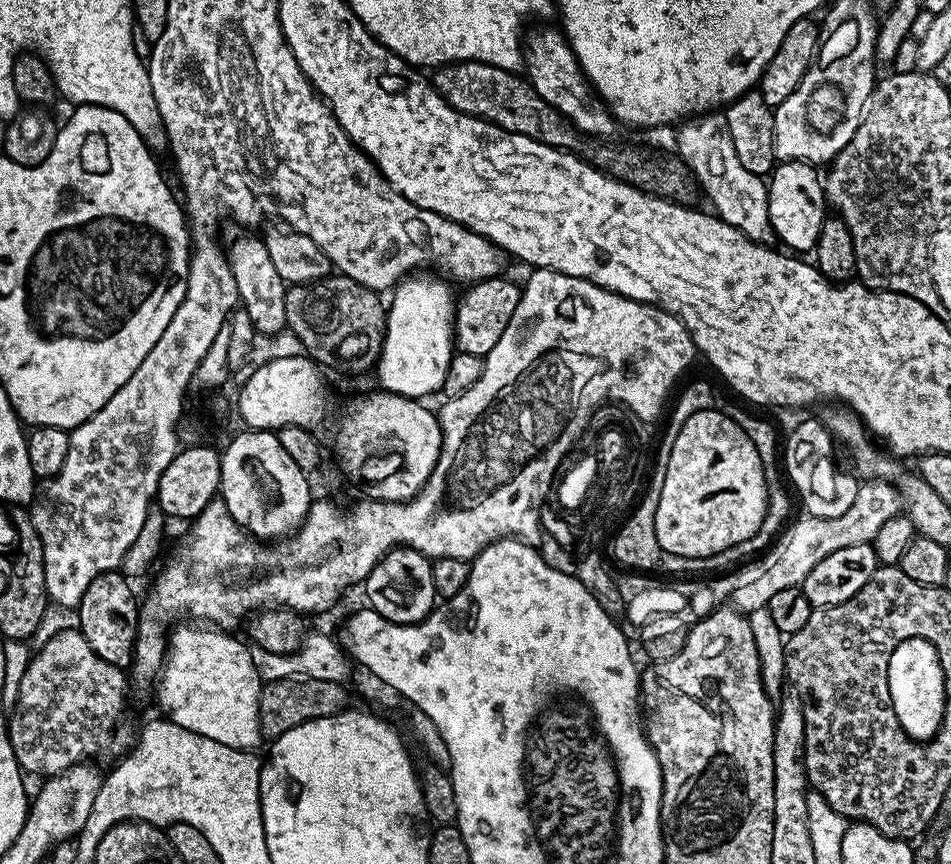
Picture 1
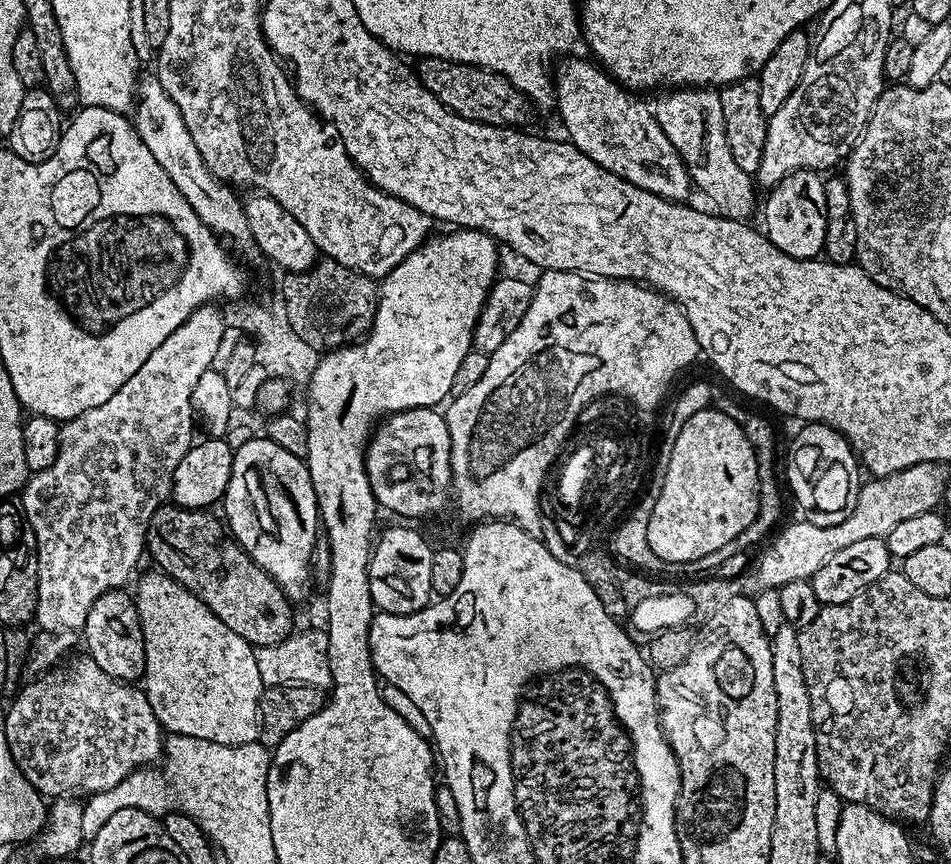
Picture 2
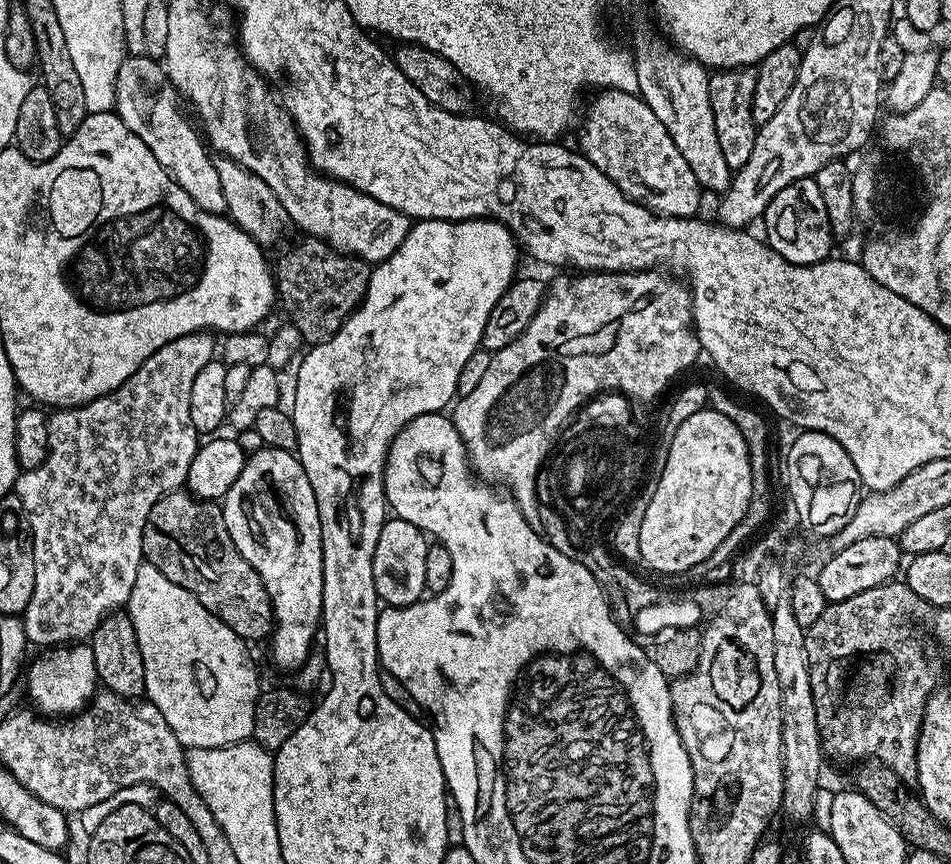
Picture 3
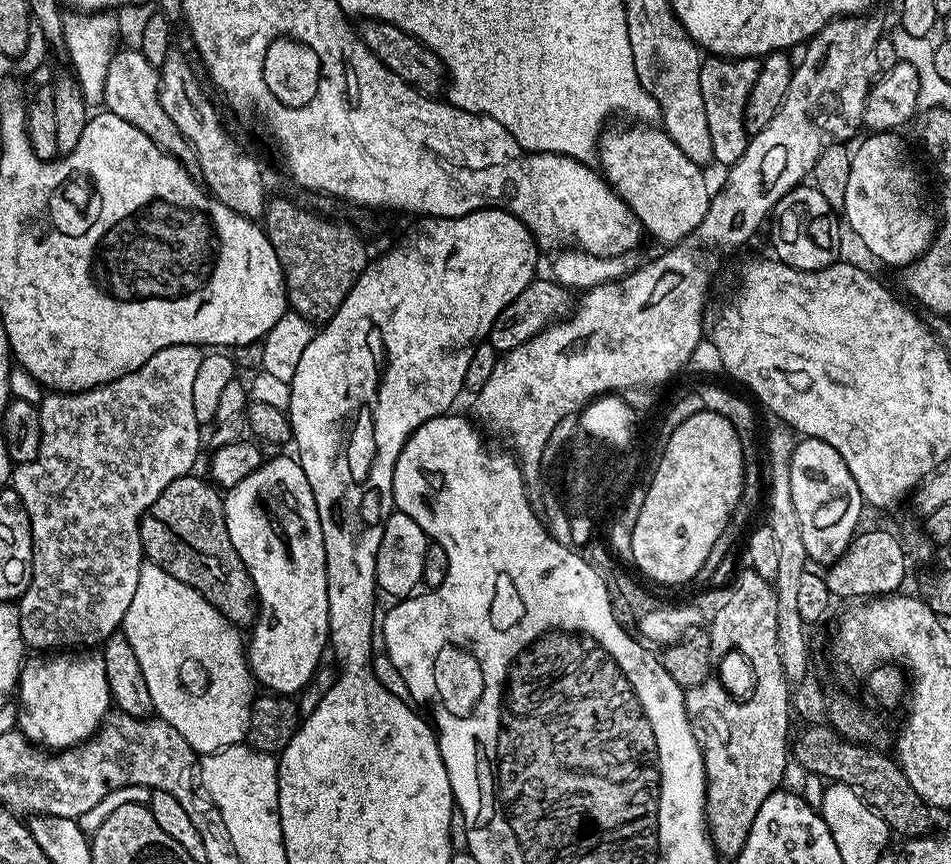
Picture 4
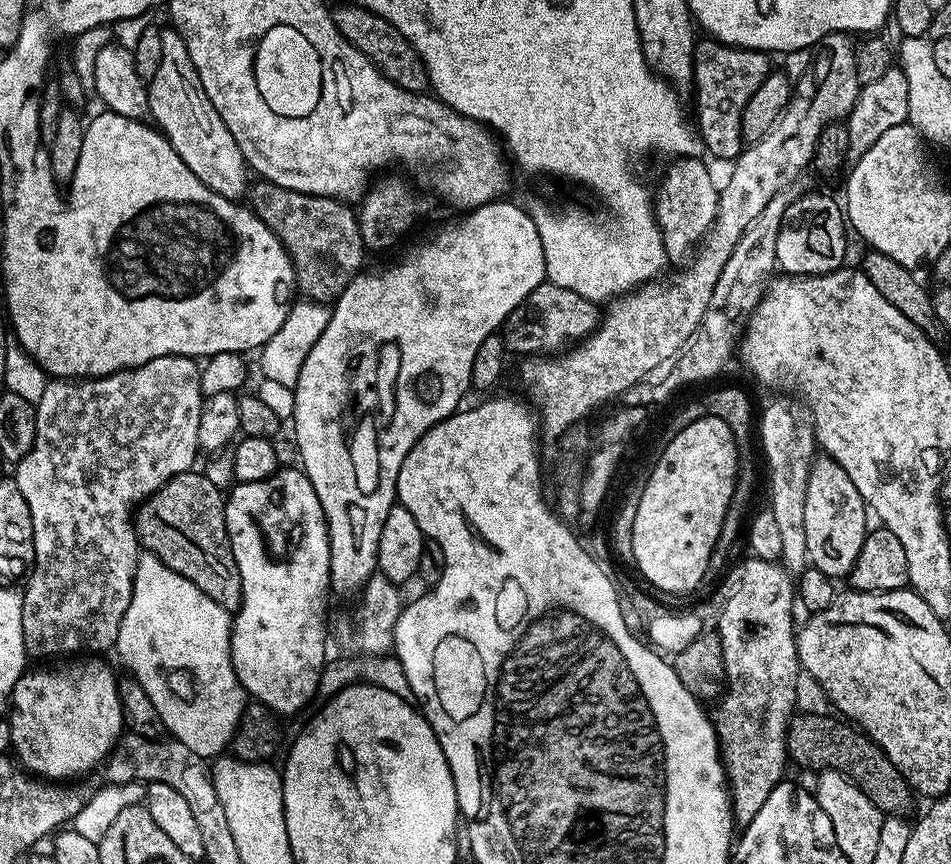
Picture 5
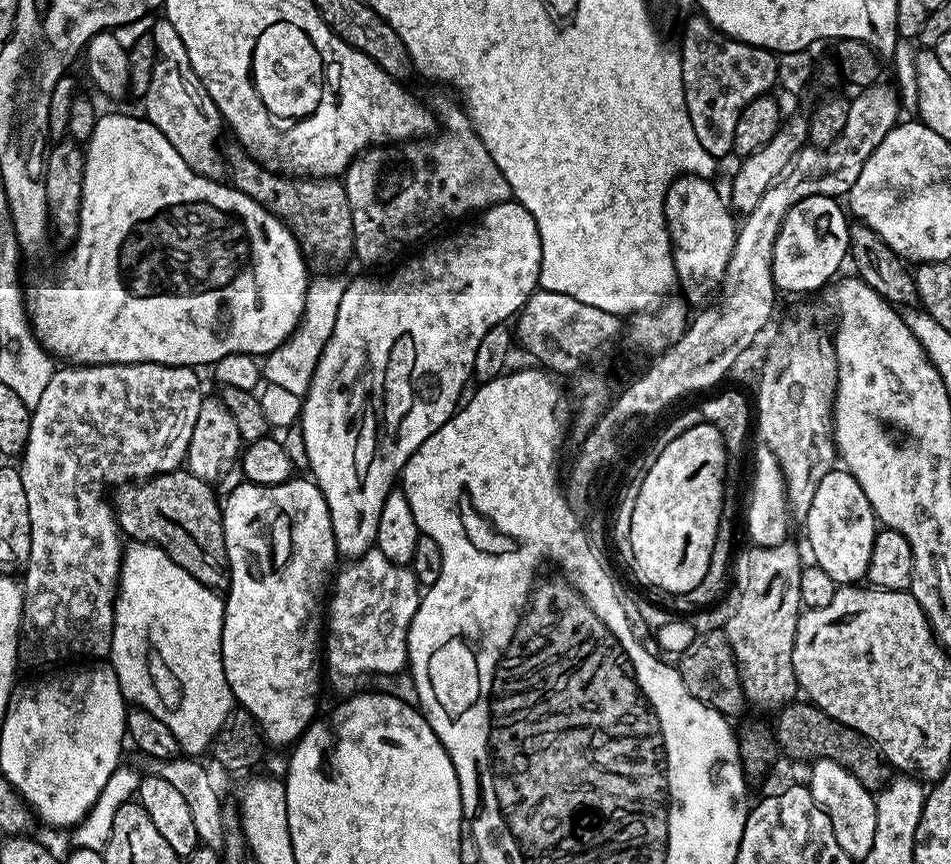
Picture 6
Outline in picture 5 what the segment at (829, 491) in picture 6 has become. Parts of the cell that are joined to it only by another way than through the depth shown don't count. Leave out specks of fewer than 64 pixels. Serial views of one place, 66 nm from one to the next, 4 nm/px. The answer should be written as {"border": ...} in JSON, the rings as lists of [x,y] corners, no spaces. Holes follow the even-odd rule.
{"border":[[[817,455],[812,461],[806,482],[806,550],[811,567],[822,570],[822,574],[833,578],[847,577],[864,545],[864,537],[870,528],[868,520],[870,521],[870,516],[864,499],[862,494],[858,494],[858,486],[850,482],[850,474],[846,474],[846,470],[842,470],[842,466],[838,466],[838,462],[831,456]]]}

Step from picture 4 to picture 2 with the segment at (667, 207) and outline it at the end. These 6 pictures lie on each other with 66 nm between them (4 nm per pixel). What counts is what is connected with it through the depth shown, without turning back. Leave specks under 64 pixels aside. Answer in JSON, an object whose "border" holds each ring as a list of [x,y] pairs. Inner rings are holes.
{"border":[[[569,55],[554,68],[554,108],[560,111],[560,120],[568,131],[567,139],[586,158],[618,174],[618,178],[673,202],[687,201],[688,191],[694,188],[692,179],[678,150],[670,146],[670,138],[658,126],[649,101],[647,104],[636,97],[639,95],[630,94],[629,89],[591,59],[580,58]]]}

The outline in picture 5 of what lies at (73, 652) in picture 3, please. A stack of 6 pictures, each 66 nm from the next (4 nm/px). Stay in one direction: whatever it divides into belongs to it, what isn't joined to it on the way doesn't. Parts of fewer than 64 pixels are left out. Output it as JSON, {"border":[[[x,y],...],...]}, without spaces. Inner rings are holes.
{"border":[[[104,658],[61,660],[64,660],[61,664],[52,664],[49,668],[21,671],[18,682],[12,687],[10,711],[6,716],[8,732],[12,735],[12,748],[16,751],[15,759],[19,767],[25,773],[48,782],[62,782],[71,775],[103,765],[125,727],[124,711],[120,708],[118,676],[112,673],[111,666]]]}

